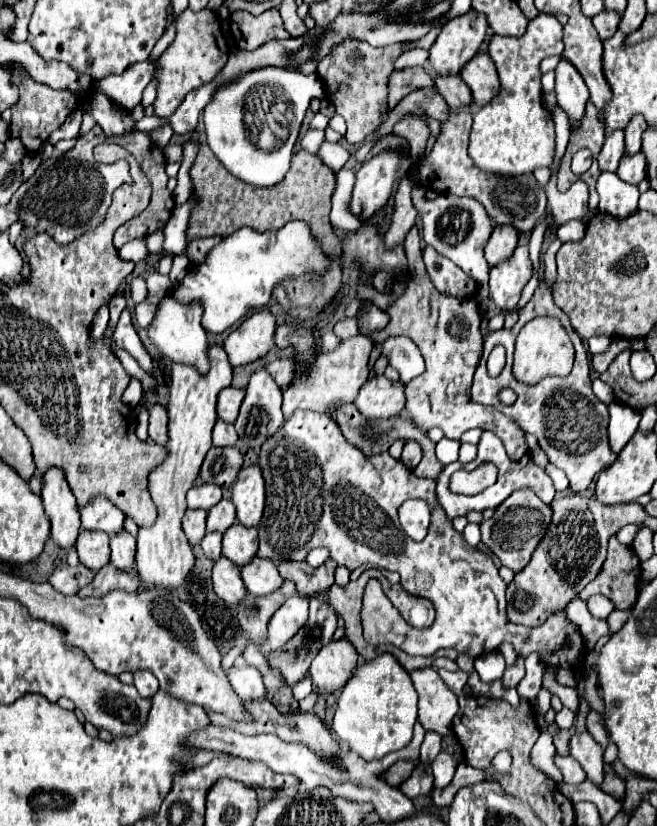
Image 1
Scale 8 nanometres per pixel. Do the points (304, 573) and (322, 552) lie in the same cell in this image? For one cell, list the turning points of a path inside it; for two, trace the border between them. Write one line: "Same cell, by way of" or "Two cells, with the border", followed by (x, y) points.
Two cells, with the border (306, 561), (313, 568), (319, 568), (322, 565), (324, 565), (329, 559), (331, 559)

